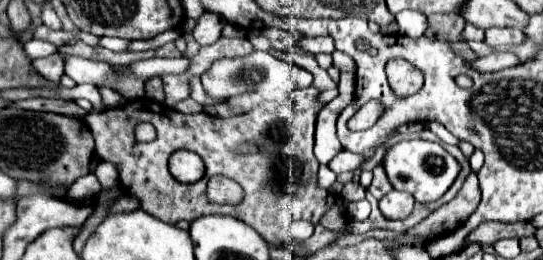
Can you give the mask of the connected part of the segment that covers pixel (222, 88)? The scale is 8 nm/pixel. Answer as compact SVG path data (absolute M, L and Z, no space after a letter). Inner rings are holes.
M251 52L249 56L241 56L241 58L223 58L223 60L217 60L215 64L211 64L211 68L201 76L201 84L203 84L203 90L207 92L207 96L211 96L213 100L227 100L231 96L237 96L237 94L243 94L243 92L255 92L259 90L261 86L273 86L277 90L283 90L283 92L293 92L295 88L307 88L313 84L313 76L295 66L295 64L289 64L289 62L283 62L275 56L271 56L269 52Z

